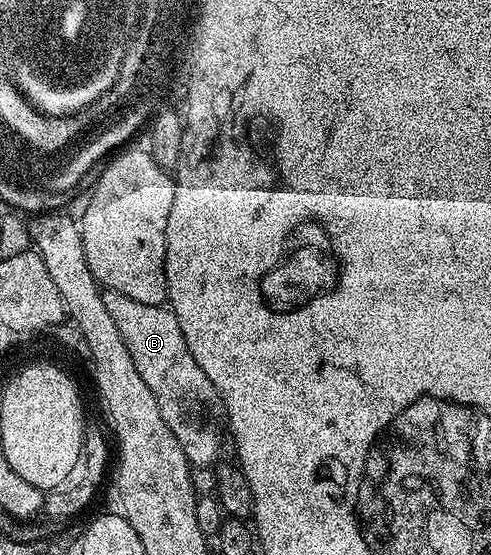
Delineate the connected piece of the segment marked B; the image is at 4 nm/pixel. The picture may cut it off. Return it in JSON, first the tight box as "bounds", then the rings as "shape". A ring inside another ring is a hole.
{"bounds":[107,290,227,467],"shape":[[[112,290],[107,312],[120,326],[124,335],[122,342],[127,344],[127,352],[131,352],[135,368],[139,368],[139,376],[143,376],[147,388],[155,392],[159,412],[163,412],[167,428],[175,432],[175,440],[179,440],[190,467],[212,467],[218,461],[221,437],[227,434],[225,404],[215,384],[207,380],[207,372],[203,372],[195,356],[191,356],[191,348],[187,348],[187,340],[183,340],[183,328],[179,328],[179,320],[173,311],[165,304],[139,304],[131,300],[131,296]]]}

